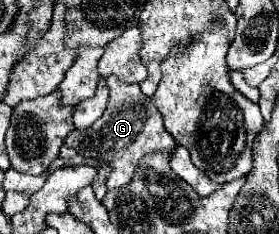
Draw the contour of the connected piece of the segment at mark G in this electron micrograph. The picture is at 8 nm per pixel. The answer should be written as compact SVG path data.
M111 75L107 77L107 87L109 87L109 101L103 115L87 129L73 129L67 135L65 145L75 149L83 157L93 157L111 165L111 173L105 185L109 189L115 189L131 181L133 171L143 155L153 153L153 151L167 151L177 145L175 145L175 139L165 131L161 113L151 103L151 99L141 93L139 85L121 83L119 79L113 79Z

